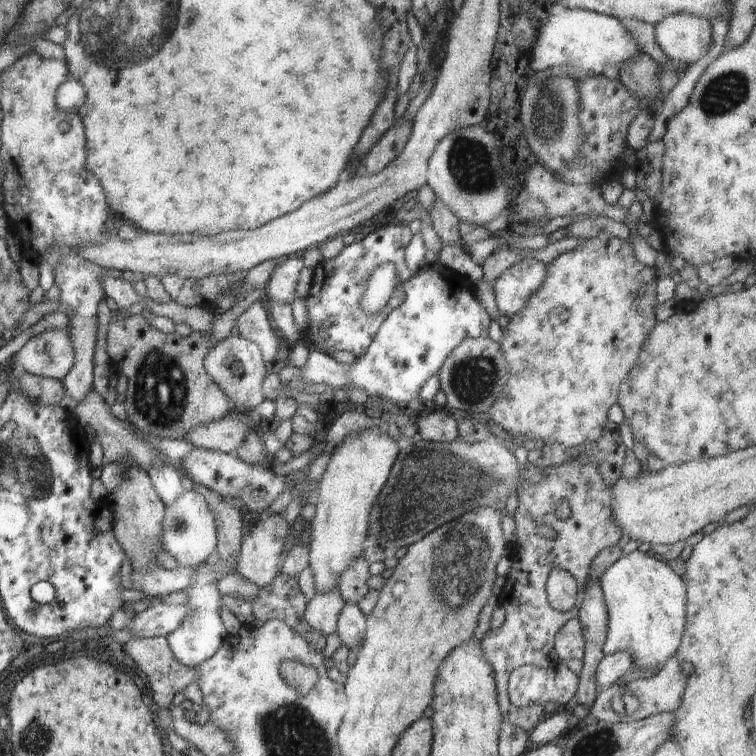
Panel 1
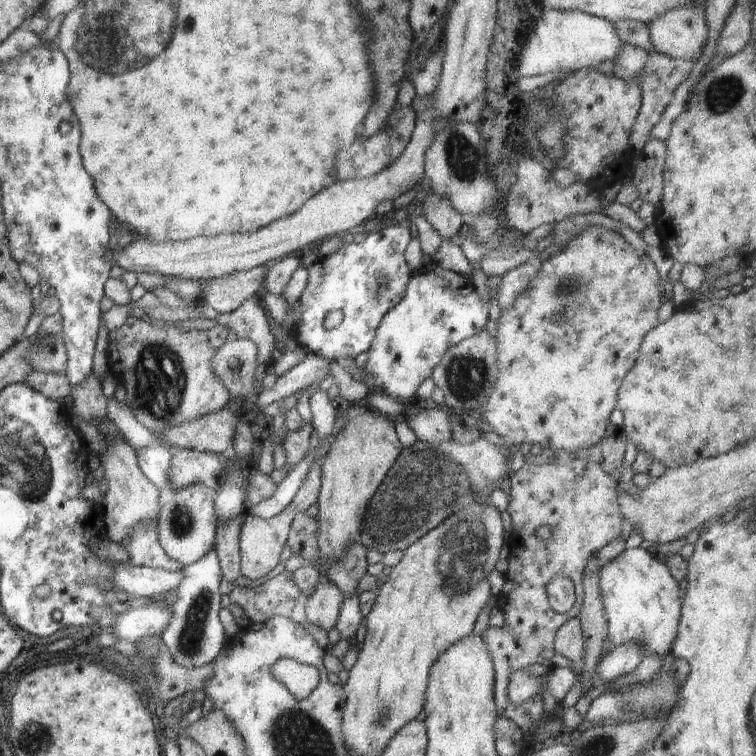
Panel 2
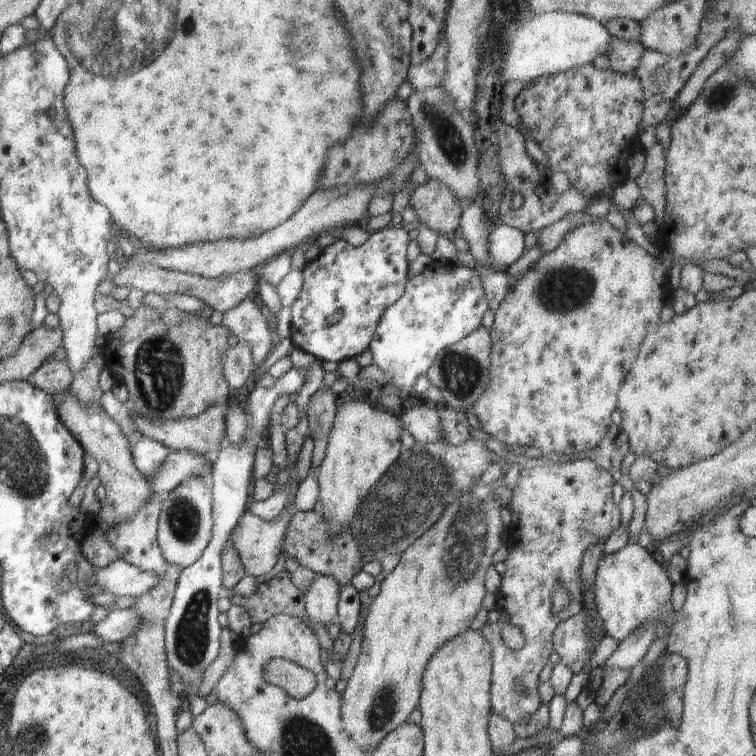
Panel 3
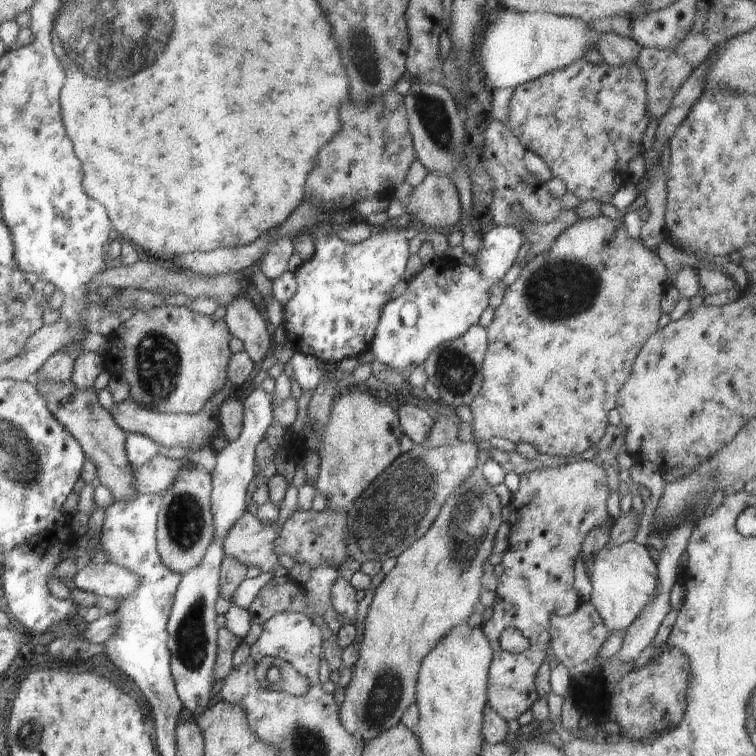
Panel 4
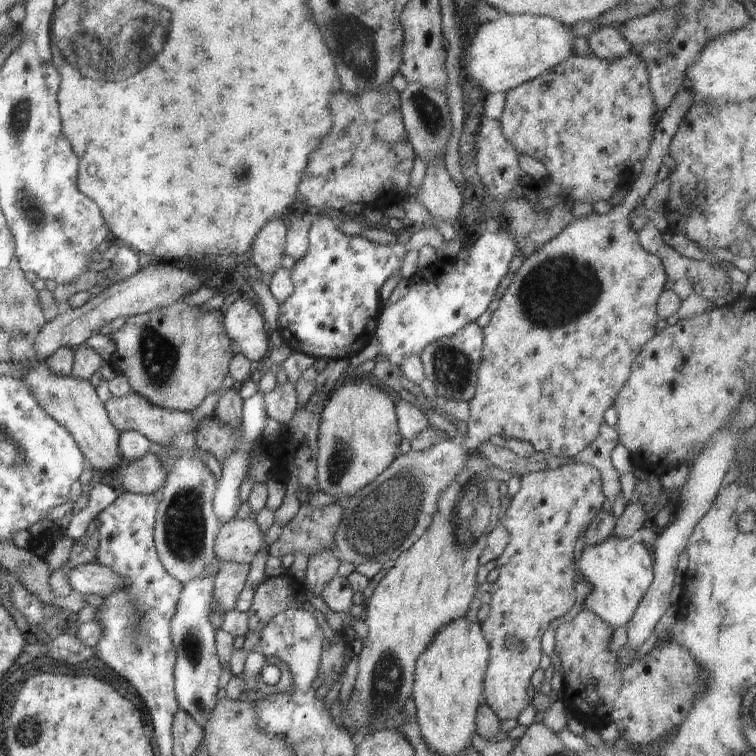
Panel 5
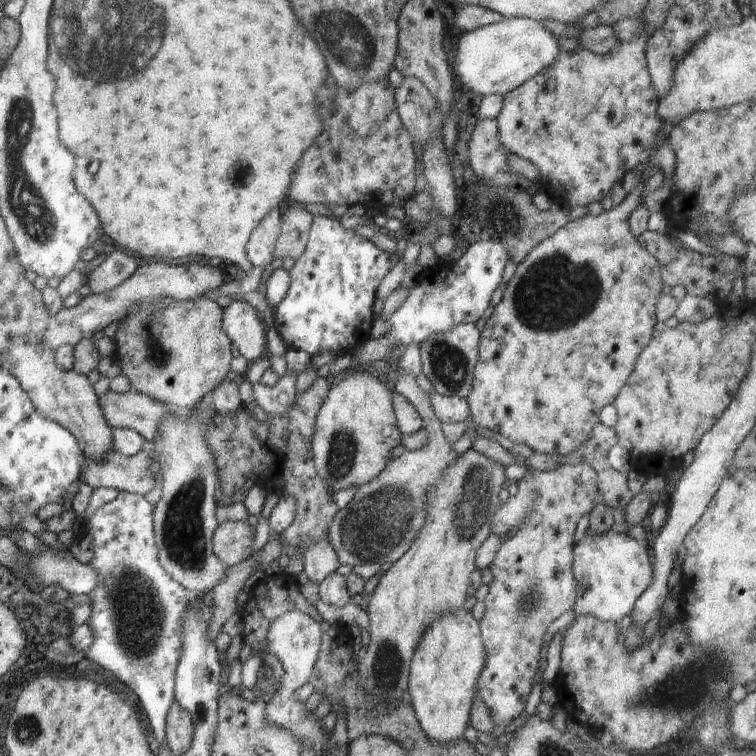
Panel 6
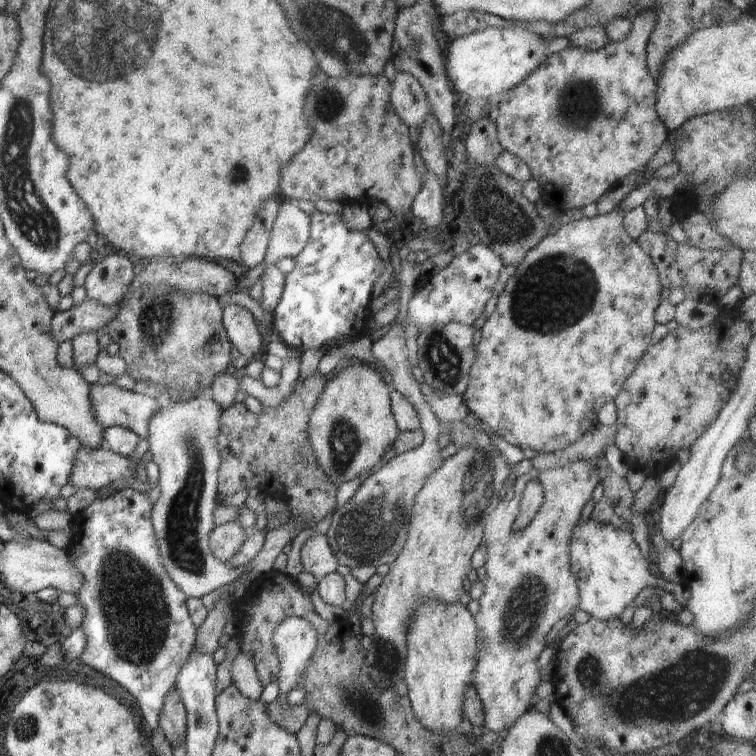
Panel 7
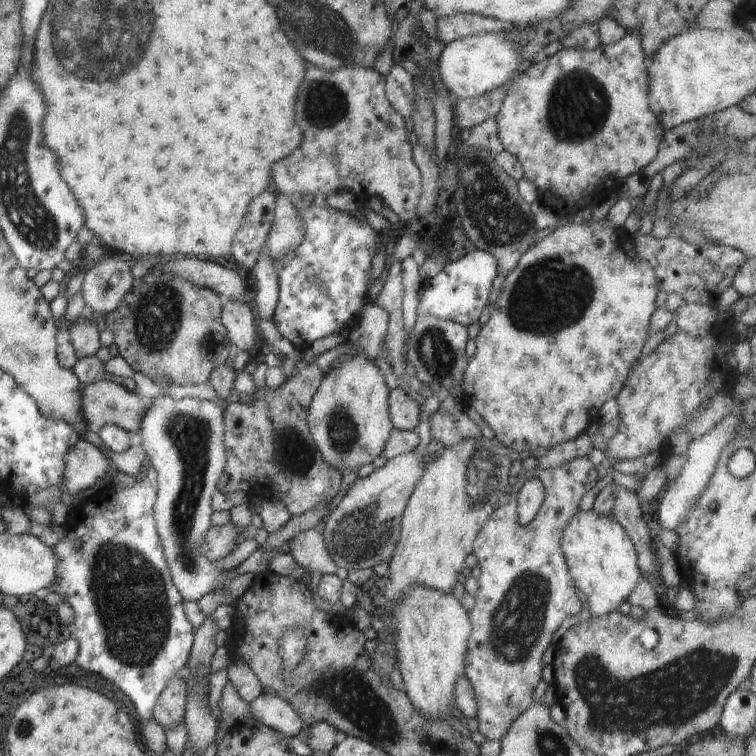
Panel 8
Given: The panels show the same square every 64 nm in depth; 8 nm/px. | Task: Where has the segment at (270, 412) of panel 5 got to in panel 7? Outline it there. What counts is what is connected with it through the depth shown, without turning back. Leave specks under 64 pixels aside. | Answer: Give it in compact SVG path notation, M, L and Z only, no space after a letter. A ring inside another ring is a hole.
M288 347L289 355L284 359L281 370L280 383L275 387L266 387L261 379L254 379L240 373L239 390L246 392L248 396L254 396L264 407L277 407L292 392L293 386L299 379L300 352Z

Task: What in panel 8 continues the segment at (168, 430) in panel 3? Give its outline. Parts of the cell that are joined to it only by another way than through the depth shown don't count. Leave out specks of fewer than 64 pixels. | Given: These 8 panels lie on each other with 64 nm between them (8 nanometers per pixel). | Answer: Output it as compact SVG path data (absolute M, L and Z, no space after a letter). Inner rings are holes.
M111 377L83 385L82 402L87 426L92 432L98 432L104 425L116 425L130 435L139 432L142 413L150 404L149 400L126 390L117 379Z

